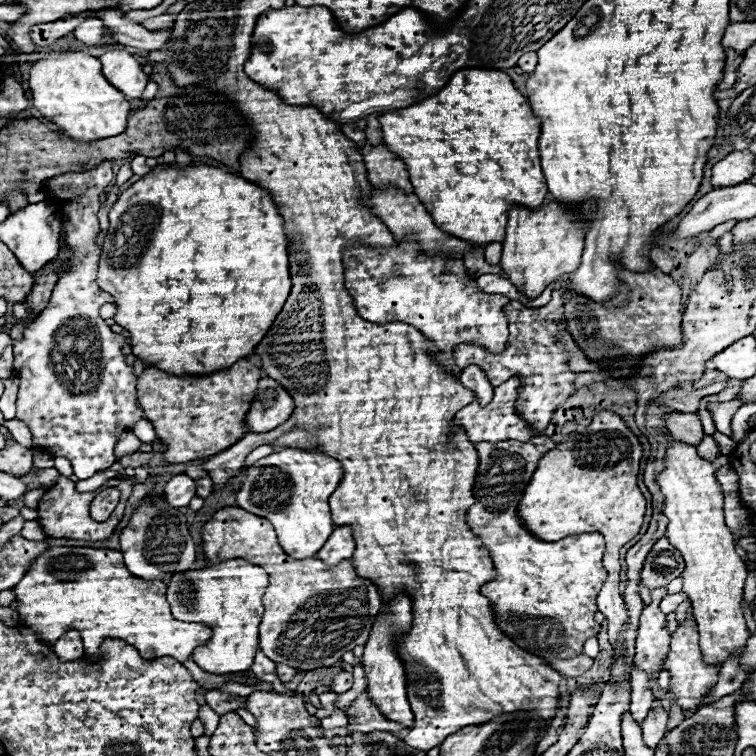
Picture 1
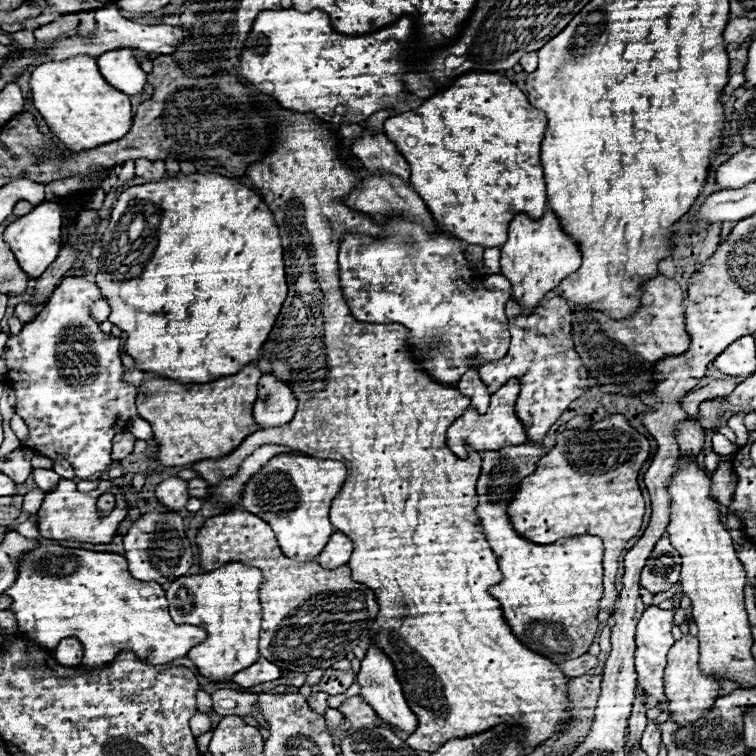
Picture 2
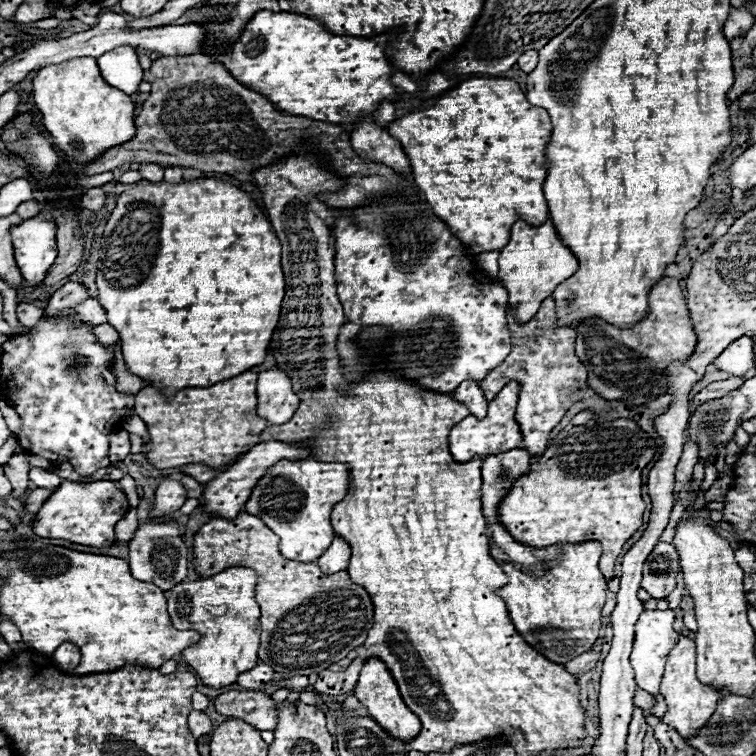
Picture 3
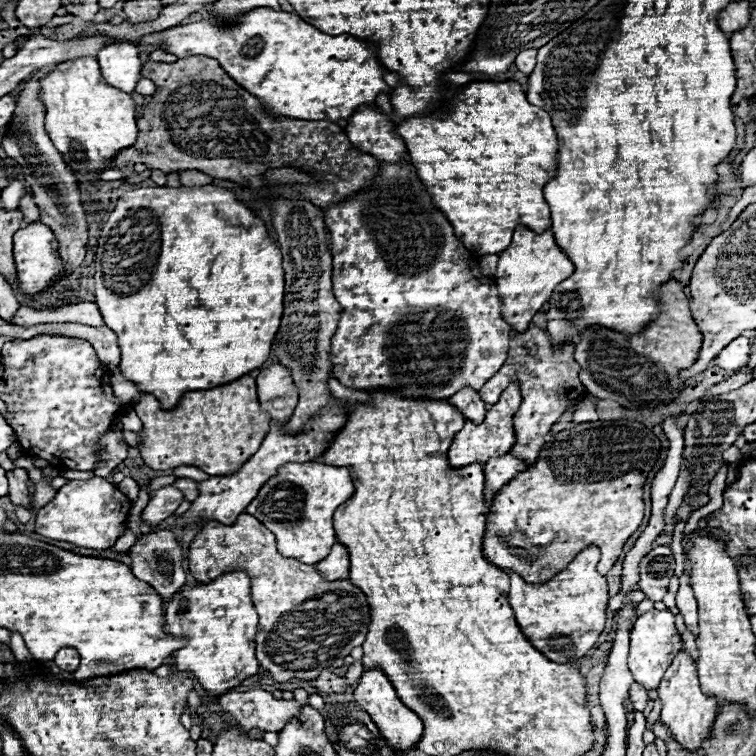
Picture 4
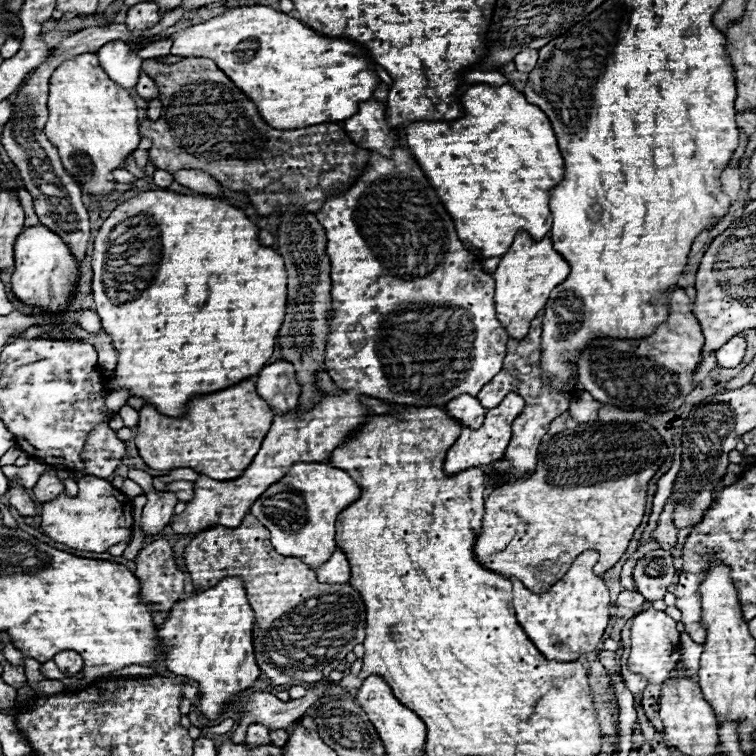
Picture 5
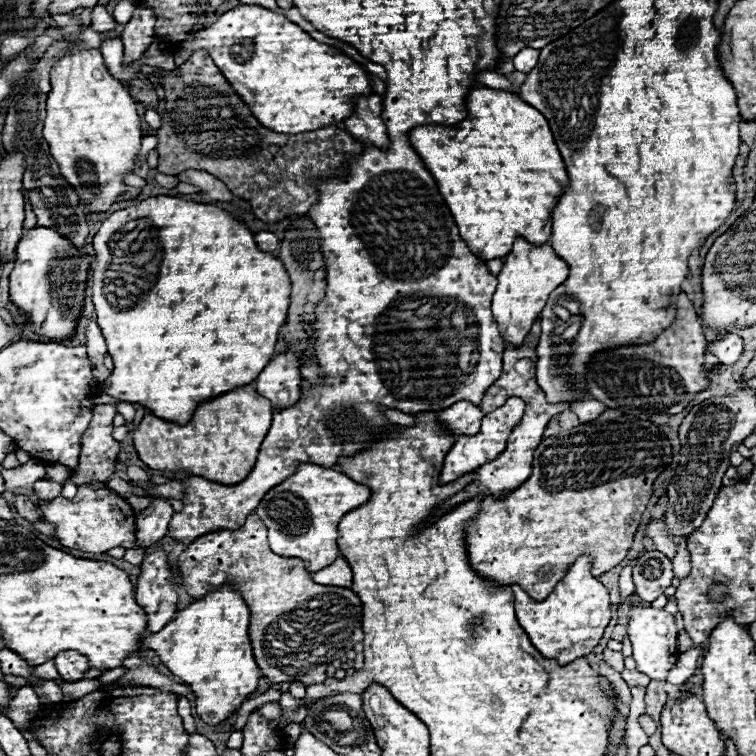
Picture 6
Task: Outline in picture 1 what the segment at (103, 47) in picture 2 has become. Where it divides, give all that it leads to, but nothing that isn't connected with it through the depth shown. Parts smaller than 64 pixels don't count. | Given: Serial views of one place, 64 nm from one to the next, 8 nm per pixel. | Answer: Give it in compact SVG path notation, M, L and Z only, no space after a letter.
M118 8L98 12L98 18L102 18L106 26L110 28L114 44L124 44L124 46L132 46L132 48L150 52L150 50L162 48L164 42L170 38L170 30L150 32L136 22L122 20L122 12Z

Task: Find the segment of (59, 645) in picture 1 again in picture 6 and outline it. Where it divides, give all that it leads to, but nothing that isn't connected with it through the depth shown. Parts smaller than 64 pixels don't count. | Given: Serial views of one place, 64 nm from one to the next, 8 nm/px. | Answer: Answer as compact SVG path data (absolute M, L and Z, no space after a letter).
M60 652L56 658L56 668L62 676L62 680L66 682L76 682L76 680L82 680L84 678L84 672L88 670L88 660L80 654L80 652Z

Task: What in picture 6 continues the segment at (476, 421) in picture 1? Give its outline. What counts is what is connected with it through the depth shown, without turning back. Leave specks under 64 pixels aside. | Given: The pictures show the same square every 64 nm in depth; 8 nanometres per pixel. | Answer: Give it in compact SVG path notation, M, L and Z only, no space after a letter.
M512 396L512 398L506 400L504 406L496 408L494 412L490 412L490 414L486 414L482 418L482 428L480 428L478 434L474 434L474 436L460 436L456 440L456 444L450 448L450 452L446 454L442 476L440 476L440 484L454 482L460 476L476 470L478 466L482 466L486 462L492 462L496 456L500 456L500 452L504 452L504 448L506 448L506 440L508 440L512 428L516 426L516 420L520 420L522 414L524 414L524 400L518 398L518 396Z

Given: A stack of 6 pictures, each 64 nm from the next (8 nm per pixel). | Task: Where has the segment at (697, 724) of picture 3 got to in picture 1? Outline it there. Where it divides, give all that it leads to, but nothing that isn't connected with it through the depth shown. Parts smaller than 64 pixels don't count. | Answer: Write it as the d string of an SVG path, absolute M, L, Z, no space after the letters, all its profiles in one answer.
M692 610L688 612L686 620L682 624L678 624L676 632L672 634L670 652L668 652L668 658L664 662L664 668L668 668L668 672L672 674L672 690L670 690L670 694L678 700L678 704L682 706L684 712L694 714L700 708L700 700L706 696L708 688L712 688L712 684L716 684L718 666L706 664L702 660L702 652L700 652L700 646L698 646L698 630L696 630L696 624L694 624Z

